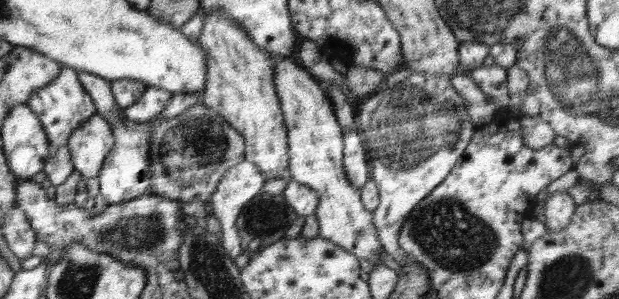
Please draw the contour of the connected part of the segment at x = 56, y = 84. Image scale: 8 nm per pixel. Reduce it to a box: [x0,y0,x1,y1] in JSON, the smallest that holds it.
[27,64,96,189]

